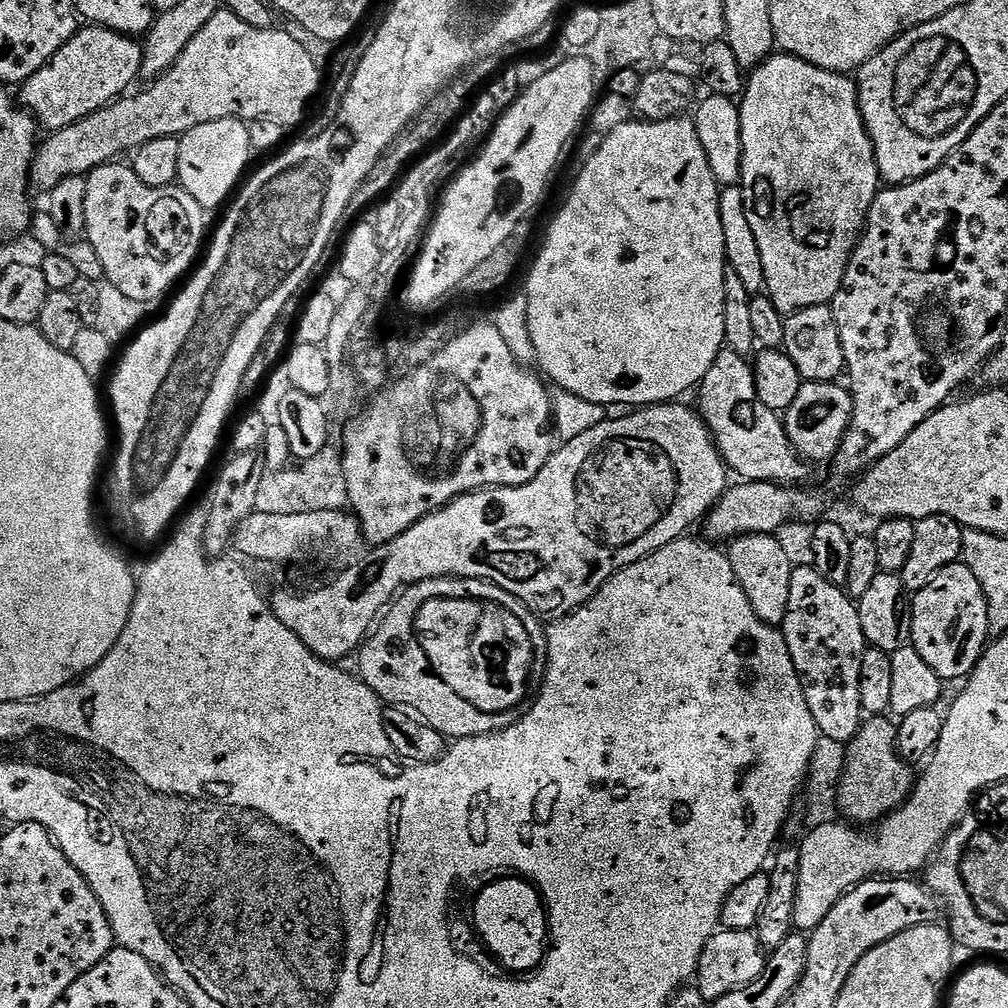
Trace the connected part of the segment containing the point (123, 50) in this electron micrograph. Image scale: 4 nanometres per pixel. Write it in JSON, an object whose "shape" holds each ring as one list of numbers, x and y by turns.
{"shape":[[81,27,60,47,54,58,42,66,42,70,24,81,19,89,20,96,18,92,19,103,31,113,41,129,65,128,125,95,140,76,143,57,144,49,139,39,123,36,109,28]]}

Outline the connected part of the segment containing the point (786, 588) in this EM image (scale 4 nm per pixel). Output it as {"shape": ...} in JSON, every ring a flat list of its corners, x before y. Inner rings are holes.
{"shape":[[759,532,749,536,738,536,727,545,726,555,738,578,738,586,750,600,754,614,773,626,783,625,786,618,786,606,790,606,790,578,794,561,788,557,784,544,775,535]]}

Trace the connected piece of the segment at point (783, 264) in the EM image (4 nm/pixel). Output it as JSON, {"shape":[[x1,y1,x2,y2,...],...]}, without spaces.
{"shape":[[772,54,768,59,761,61,756,68,751,69,743,93,739,97,738,107,742,122,742,174,738,186,744,191,746,219,750,221,750,230,754,230,758,251,762,254,762,266,766,270,764,283,766,294,774,302,776,309,785,314,806,310,810,306,831,305,832,299,842,286,842,278,848,269,852,251,856,249,856,241,859,240,860,233,864,231,864,225,868,222,870,206,882,187,872,139,864,125,860,103,856,97,855,79,843,72,822,70,797,56]]}

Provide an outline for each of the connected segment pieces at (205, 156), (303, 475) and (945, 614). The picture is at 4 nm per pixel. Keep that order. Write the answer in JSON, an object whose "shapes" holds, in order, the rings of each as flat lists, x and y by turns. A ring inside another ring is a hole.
{"shapes":[[[219,120,194,126,180,137,179,187,188,191,194,198,194,202,198,202,205,210,212,210,220,203,223,205,237,191,242,177,249,171,248,159,253,159,253,156,248,125,245,121]],[[330,442,316,454,314,462,308,462,304,466,304,472,296,470,296,472,284,472,274,478,265,478,264,490,258,490,257,493,255,511,264,513,266,510,272,510,272,514,278,514,278,510,284,510,284,514,290,514,294,513,296,504,298,504,298,513,332,509,341,511,348,500,342,456,341,447,337,443]],[[963,562,946,566,935,578,911,597,911,647,922,654,923,660,945,682,963,681,972,675,980,655,990,643,988,603,978,586,978,578]]]}

